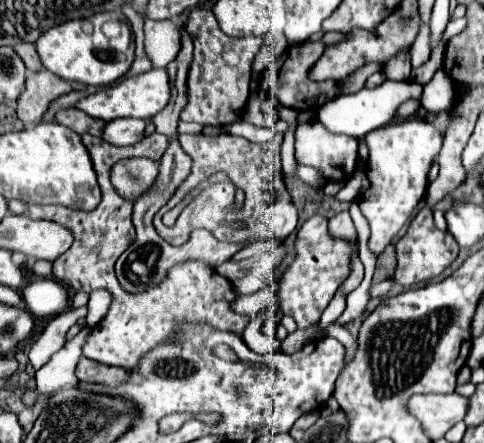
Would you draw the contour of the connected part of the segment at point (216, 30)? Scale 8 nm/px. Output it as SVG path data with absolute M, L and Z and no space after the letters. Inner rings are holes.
M193 8L185 24L195 44L195 58L189 68L187 92L189 104L182 110L180 120L203 126L229 126L243 114L250 96L253 58L261 48L261 38L232 38L221 32L215 14L207 8ZM195 40L207 40L197 44Z

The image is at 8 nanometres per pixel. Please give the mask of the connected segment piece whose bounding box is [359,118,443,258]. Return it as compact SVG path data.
M415 118L403 120L395 126L373 130L365 136L365 142L369 148L369 188L359 196L359 206L371 228L367 246L379 258L391 244L391 240L409 222L417 204L423 200L423 194L427 190L427 174L433 162L437 162L443 144L443 134L431 122Z

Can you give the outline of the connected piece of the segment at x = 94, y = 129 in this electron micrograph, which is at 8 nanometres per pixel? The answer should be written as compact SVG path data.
M69 108L69 110L61 110L57 114L57 122L71 128L77 134L93 134L93 136L101 136L103 128L105 128L105 120L99 118L91 118L87 116L83 110L79 108Z

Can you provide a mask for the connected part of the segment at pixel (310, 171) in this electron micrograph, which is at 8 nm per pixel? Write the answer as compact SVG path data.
M299 165L297 167L297 176L306 184L310 185L313 188L322 188L323 187L323 177L319 170Z

